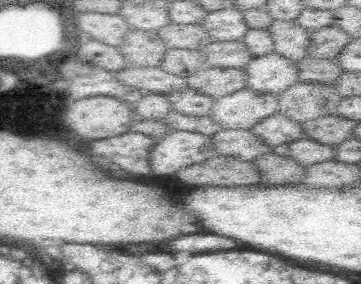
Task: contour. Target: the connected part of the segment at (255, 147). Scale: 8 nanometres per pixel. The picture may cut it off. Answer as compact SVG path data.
M243 129L217 131L209 139L213 139L213 145L211 146L215 147L217 155L235 157L235 159L241 159L241 161L253 161L255 157L271 151L251 131L243 131Z

